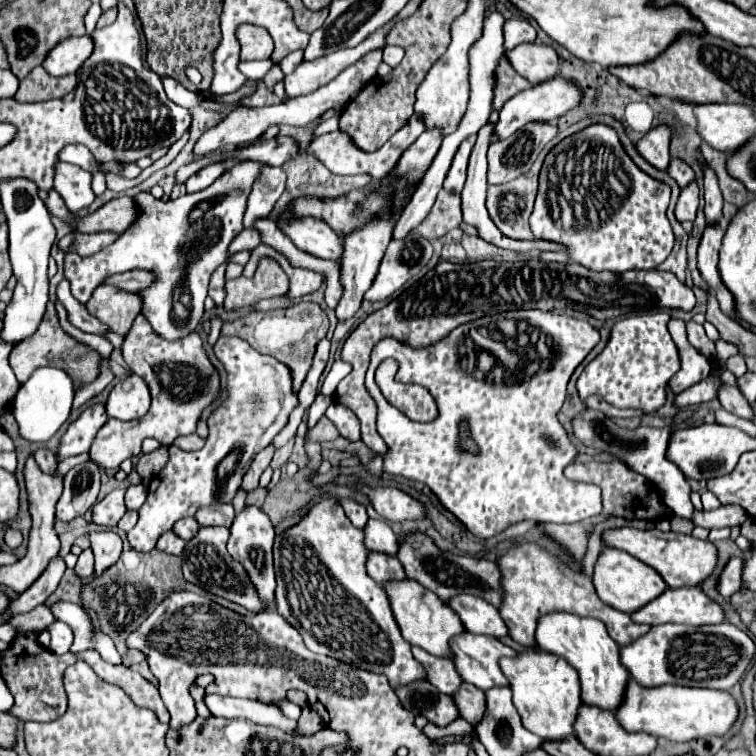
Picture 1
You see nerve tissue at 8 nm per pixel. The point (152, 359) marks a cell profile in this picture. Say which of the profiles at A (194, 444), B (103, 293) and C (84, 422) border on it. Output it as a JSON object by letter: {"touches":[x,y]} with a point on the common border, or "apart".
{"A":{"touches":[182,435]},"B":{"touches":[132,324]},"C":{"touches":[95,435]}}

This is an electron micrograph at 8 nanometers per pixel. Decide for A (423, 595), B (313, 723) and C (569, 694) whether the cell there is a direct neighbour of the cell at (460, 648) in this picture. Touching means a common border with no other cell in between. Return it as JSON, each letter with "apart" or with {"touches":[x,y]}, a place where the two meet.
{"A":{"touches":[449,643]},"B":"apart","C":{"touches":[501,669]}}

